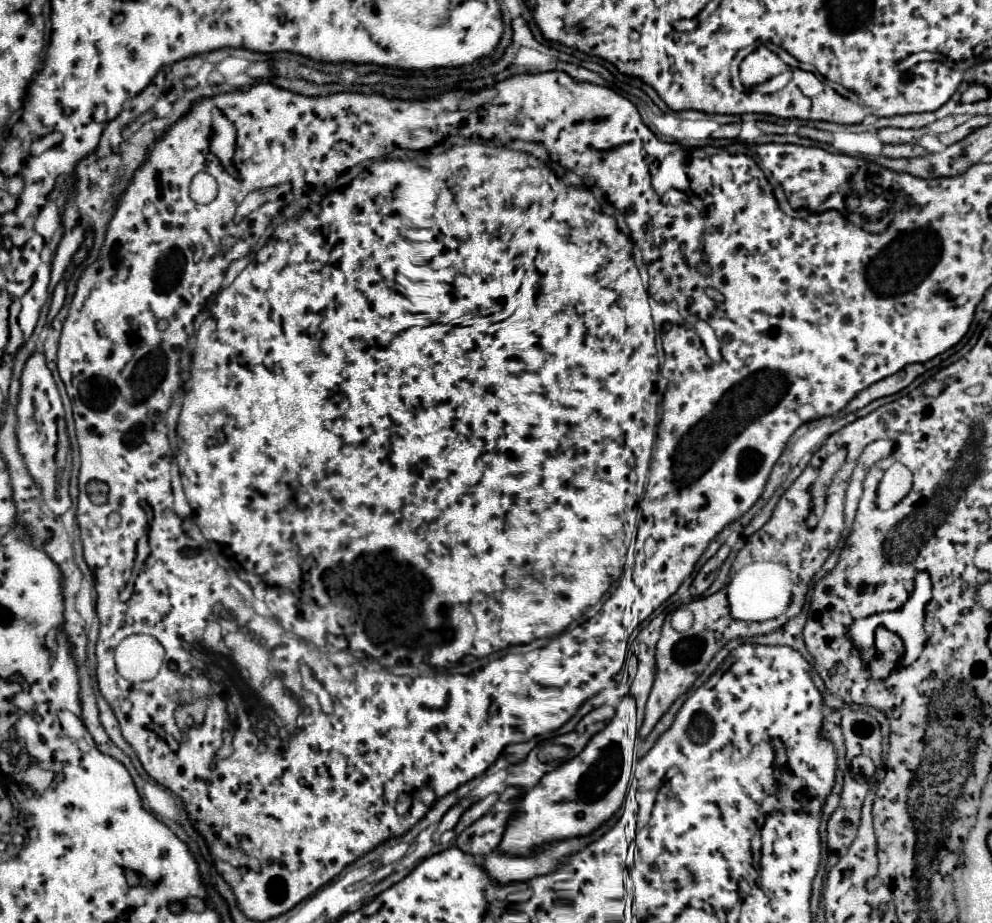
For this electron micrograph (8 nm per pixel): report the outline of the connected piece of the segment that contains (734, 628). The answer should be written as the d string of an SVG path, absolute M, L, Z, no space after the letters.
M723 589L709 597L698 598L685 605L695 621L691 625L689 631L679 633L671 627L671 619L665 619L663 631L661 631L661 639L657 641L657 651L655 651L655 659L657 659L657 673L655 673L655 683L645 707L645 719L643 725L639 729L639 739L645 739L651 729L657 725L657 721L667 713L667 709L673 705L673 701L683 695L693 683L695 679L705 671L707 663L713 659L713 655L731 639L737 637L753 637L753 635L763 635L769 633L773 627L773 619L771 621L763 621L763 623L743 623L743 621L735 621L729 615L729 605L727 605L726 594L723 594Z

